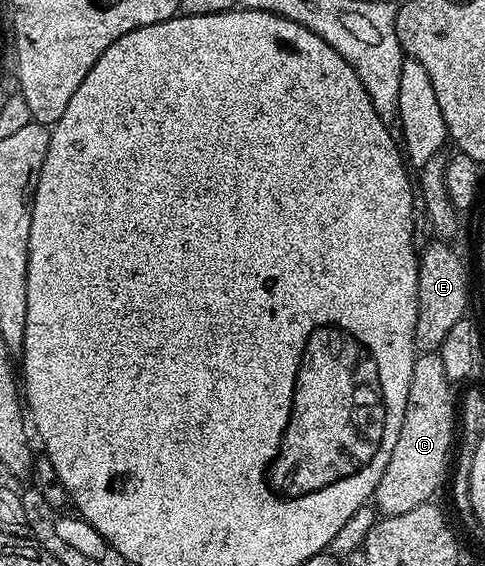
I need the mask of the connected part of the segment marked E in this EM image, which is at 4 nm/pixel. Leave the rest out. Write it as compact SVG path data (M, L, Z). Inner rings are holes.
M434 240L420 251L418 268L418 312L414 346L418 353L436 353L449 330L466 315L469 276L458 254L446 241Z

